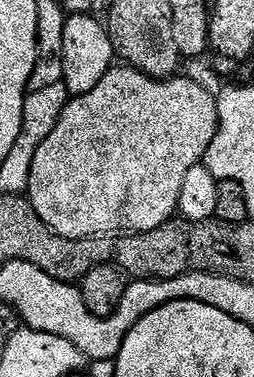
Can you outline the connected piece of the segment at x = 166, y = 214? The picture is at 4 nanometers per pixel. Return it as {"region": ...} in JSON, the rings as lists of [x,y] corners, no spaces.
{"region":[[[130,66],[112,67],[111,71],[105,74],[105,78],[101,78],[101,82],[97,82],[97,86],[89,90],[89,94],[68,99],[57,126],[53,126],[53,134],[49,134],[49,138],[45,138],[45,142],[41,142],[41,146],[37,149],[25,195],[30,200],[33,210],[37,210],[41,222],[45,222],[45,226],[52,228],[57,235],[70,240],[157,230],[157,226],[166,224],[178,213],[181,186],[185,186],[185,174],[189,174],[193,166],[203,162],[203,156],[209,150],[218,129],[219,106],[216,97],[210,96],[197,81],[186,80],[183,74],[176,74],[166,80],[157,80]]]}

